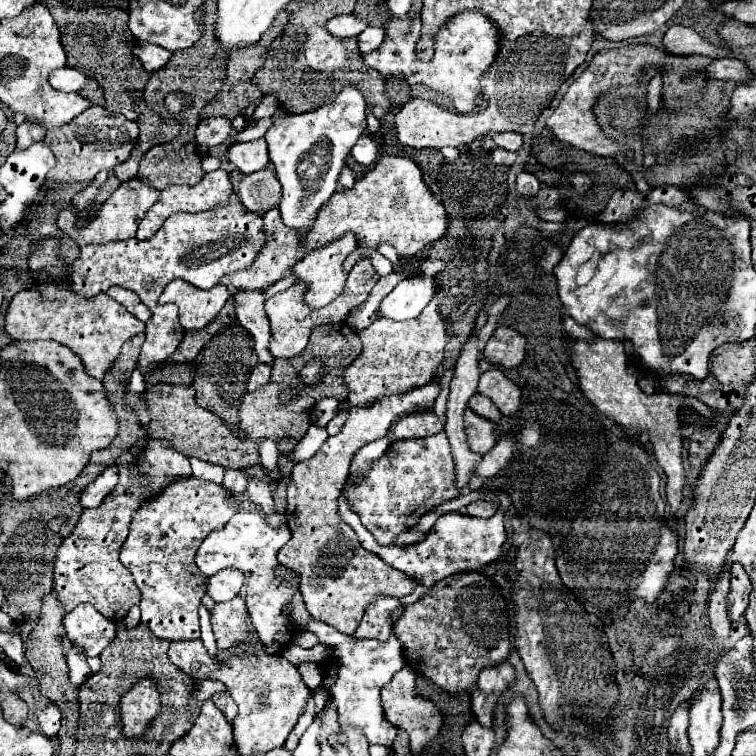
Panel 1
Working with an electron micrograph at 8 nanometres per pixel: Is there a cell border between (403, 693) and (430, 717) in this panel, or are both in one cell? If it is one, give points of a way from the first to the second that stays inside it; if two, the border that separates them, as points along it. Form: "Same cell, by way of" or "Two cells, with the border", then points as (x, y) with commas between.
Same cell, by way of (414, 706)

